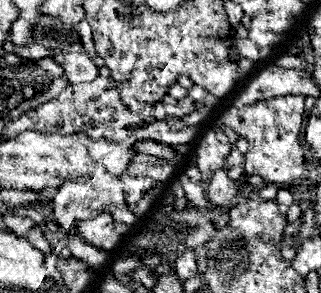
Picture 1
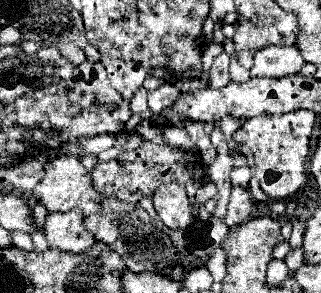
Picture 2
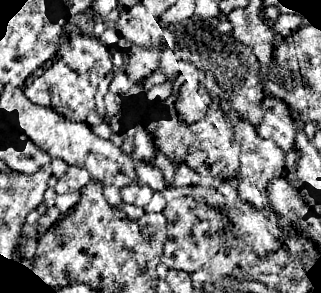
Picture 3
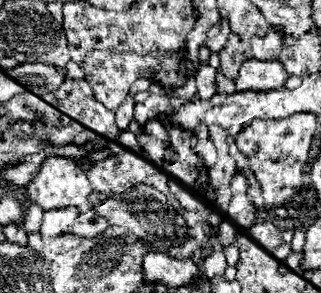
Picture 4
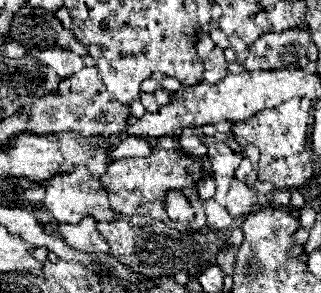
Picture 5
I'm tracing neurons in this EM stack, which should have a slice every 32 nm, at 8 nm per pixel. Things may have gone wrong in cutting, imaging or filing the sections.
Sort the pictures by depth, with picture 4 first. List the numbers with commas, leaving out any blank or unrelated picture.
4, 2, 3, 5, 1

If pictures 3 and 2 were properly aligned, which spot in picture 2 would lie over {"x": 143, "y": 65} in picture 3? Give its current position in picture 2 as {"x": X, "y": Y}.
{"x": 233, "y": 206}

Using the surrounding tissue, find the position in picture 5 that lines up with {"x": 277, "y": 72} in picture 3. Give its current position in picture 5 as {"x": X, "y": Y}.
{"x": 115, "y": 276}

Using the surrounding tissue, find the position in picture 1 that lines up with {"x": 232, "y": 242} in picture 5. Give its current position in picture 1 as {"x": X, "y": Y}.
{"x": 212, "y": 229}

